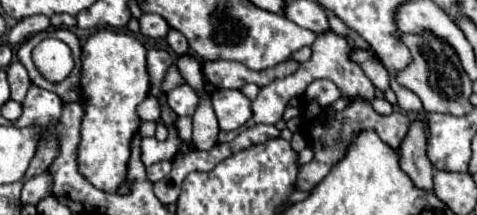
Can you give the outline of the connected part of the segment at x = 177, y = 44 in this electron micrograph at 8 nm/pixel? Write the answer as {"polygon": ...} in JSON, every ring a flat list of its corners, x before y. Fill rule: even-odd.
{"polygon":[[175,29,169,31,167,41,169,41,171,49,173,49,177,55,189,55,189,53,191,53,191,51,189,51,189,43,187,43,187,39,185,39,179,31,175,31]]}

